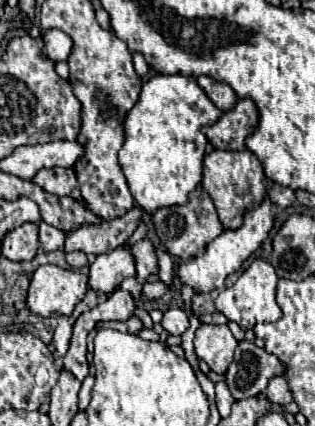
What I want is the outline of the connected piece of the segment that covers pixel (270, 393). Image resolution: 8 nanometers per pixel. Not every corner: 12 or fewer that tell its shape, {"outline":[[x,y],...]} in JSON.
{"outline":[[272,377],[265,391],[271,403],[288,405],[292,393],[282,377]]}

